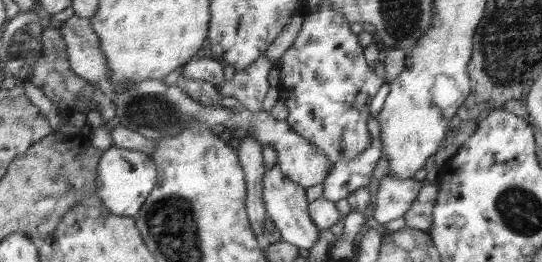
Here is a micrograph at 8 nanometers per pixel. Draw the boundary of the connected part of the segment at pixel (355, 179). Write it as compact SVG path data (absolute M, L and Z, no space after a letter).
M373 137L363 154L355 159L338 161L322 183L324 198L334 202L341 201L353 192L367 188L382 155L382 141L379 137Z

